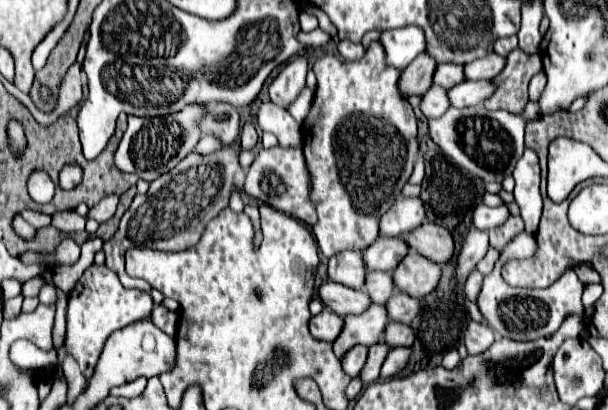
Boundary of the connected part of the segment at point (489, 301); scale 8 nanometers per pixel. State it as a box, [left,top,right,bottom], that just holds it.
[478,231,584,341]

